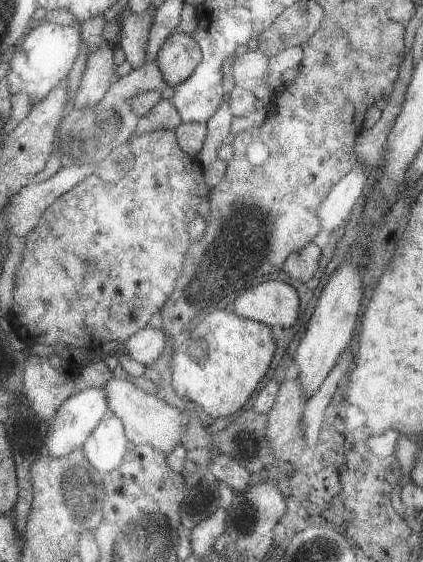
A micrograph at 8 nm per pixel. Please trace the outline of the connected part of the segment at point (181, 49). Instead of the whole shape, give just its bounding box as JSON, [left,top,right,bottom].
[156,32,202,88]

